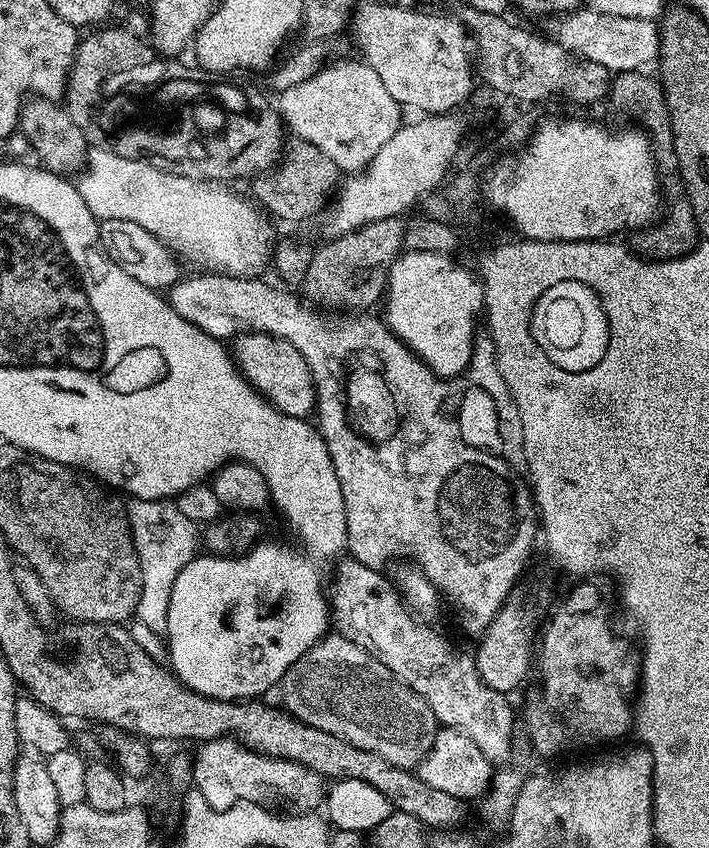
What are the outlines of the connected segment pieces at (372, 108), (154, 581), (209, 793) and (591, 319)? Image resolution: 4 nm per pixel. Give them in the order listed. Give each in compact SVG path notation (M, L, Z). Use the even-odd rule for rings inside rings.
M348 60L345 64L329 63L321 72L314 74L314 78L306 78L306 82L290 86L290 90L279 93L278 96L278 111L287 131L293 137L318 146L318 150L322 150L322 154L326 154L326 158L330 158L330 162L334 162L334 166L338 166L344 174L363 172L374 154L378 154L378 150L382 150L382 146L394 138L402 123L401 104L386 90L385 83L371 66L356 60Z
M171 499L137 500L127 505L128 521L132 526L132 540L140 558L141 587L140 602L137 607L137 619L148 628L163 633L168 627L168 603L172 588L179 574L192 560L195 560L202 548L202 536L198 525Z
M221 738L219 740L206 740L199 745L200 748L194 753L194 763L192 766L192 779L195 791L203 796L208 807L223 810L238 800L263 801L264 788L269 788L276 796L282 796L292 804L297 804L300 810L316 810L321 807L326 796L326 781L314 770L302 766L298 762L289 760L279 760L273 756L264 756L260 752L254 752L235 738Z
M567 280L549 284L541 292L532 312L530 308L530 327L545 357L567 372L585 372L602 362L608 349L608 316L602 302L593 298L592 288L582 280Z

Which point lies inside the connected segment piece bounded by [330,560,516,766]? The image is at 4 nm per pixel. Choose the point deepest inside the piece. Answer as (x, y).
(366, 609)

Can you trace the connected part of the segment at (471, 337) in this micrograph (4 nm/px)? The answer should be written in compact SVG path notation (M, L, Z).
M409 252L397 256L388 270L386 281L386 303L383 305L383 319L388 328L411 348L437 376L449 378L467 369L472 361L472 345L476 343L478 329L476 319L485 311L484 286L477 273L464 264L452 264L453 257L442 252Z

